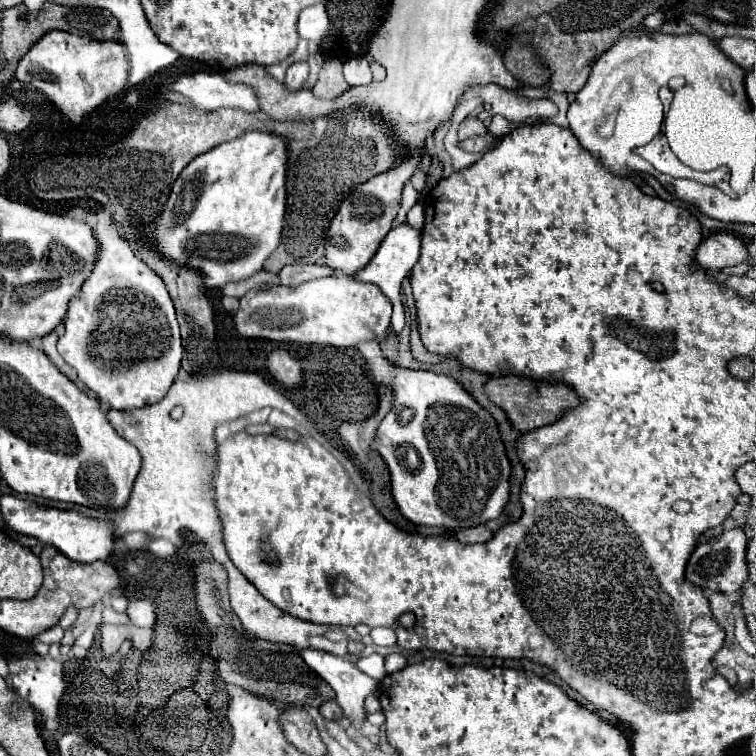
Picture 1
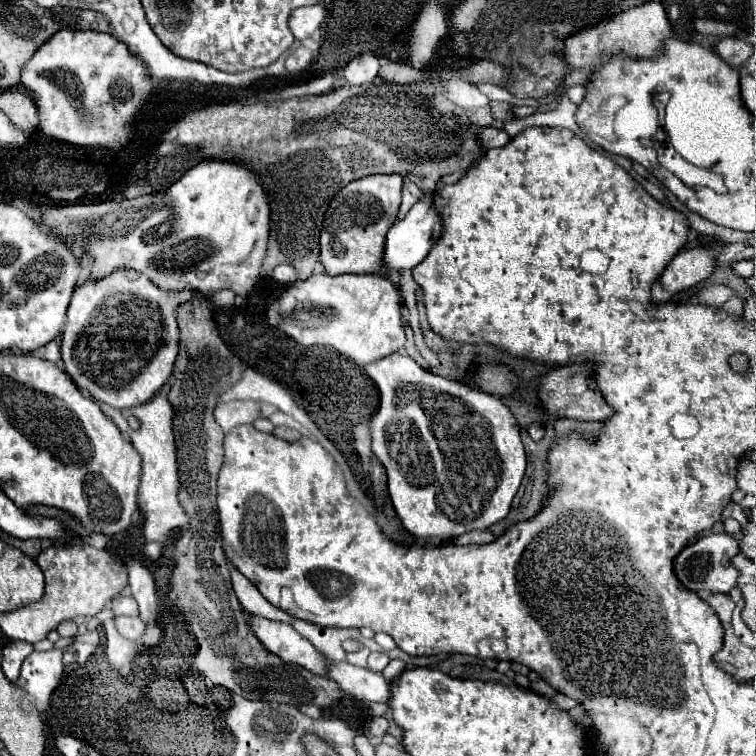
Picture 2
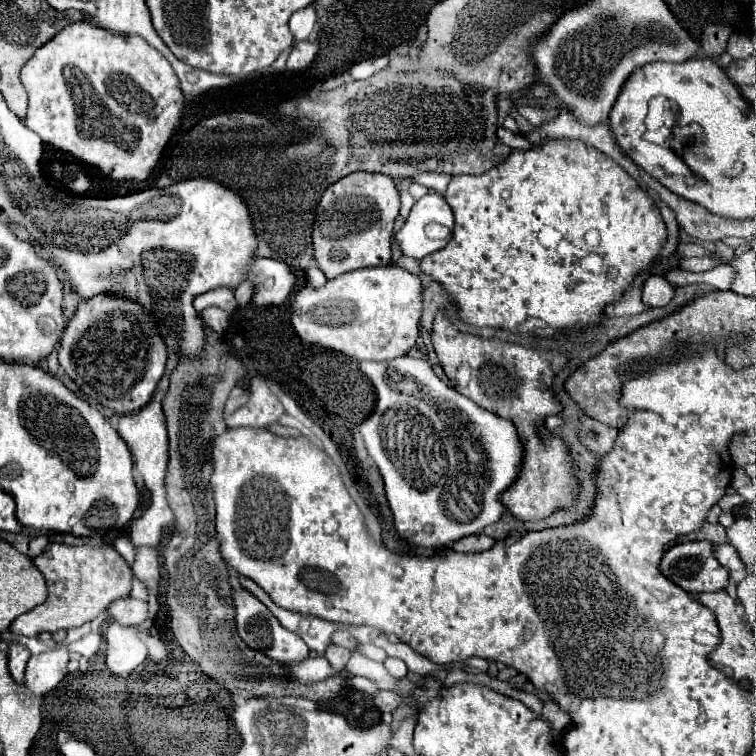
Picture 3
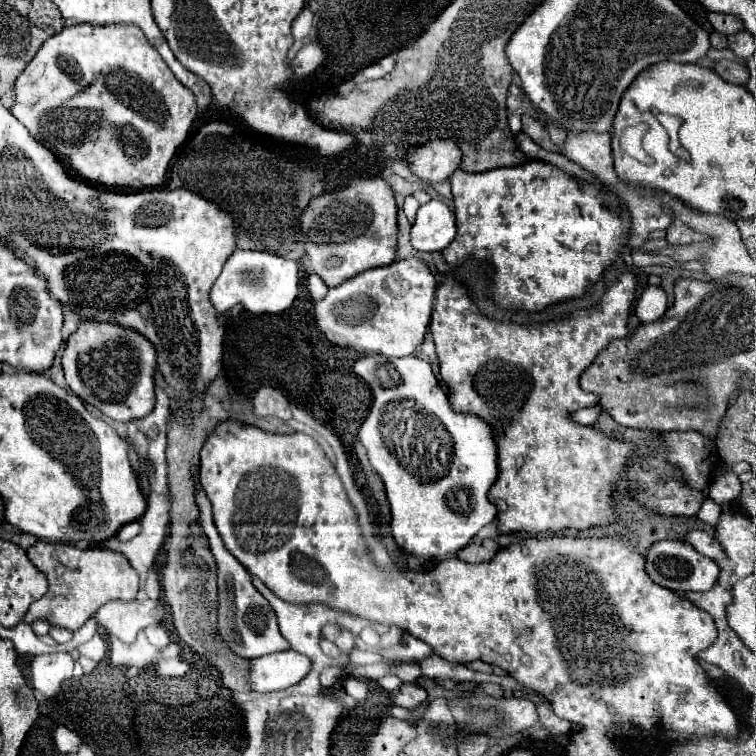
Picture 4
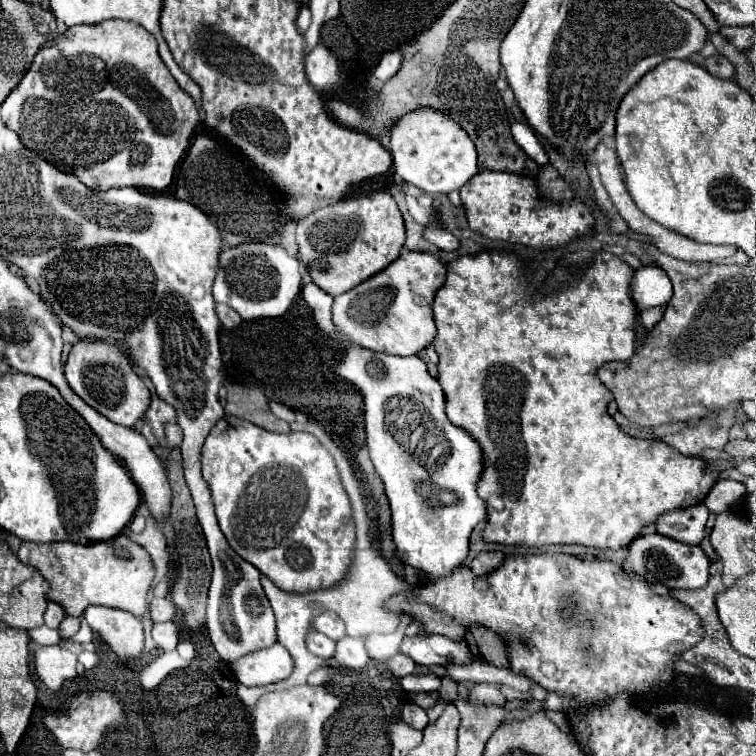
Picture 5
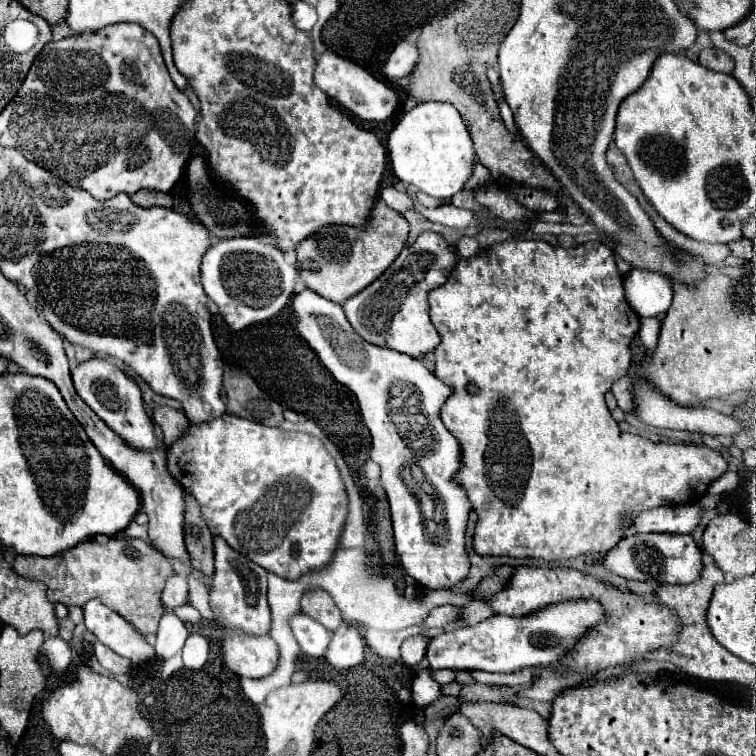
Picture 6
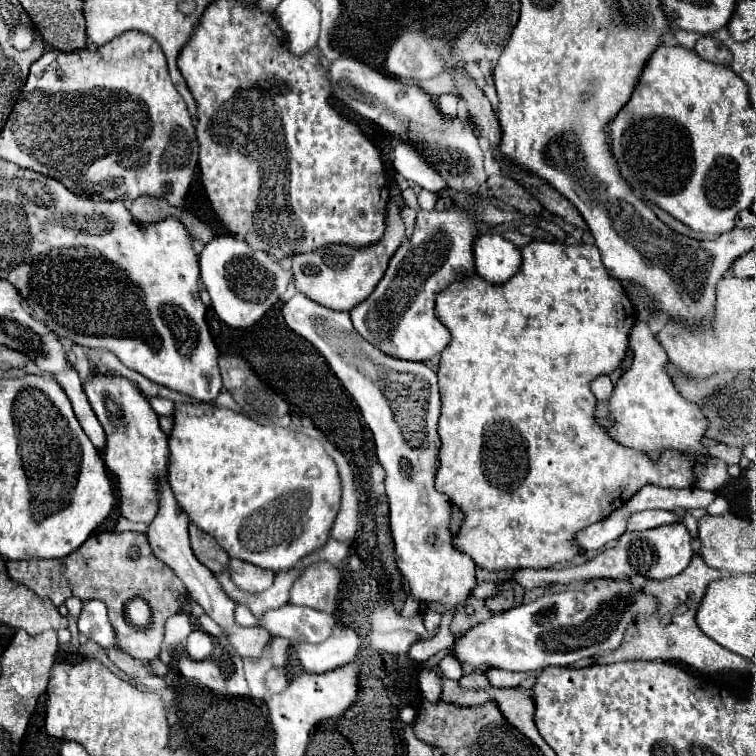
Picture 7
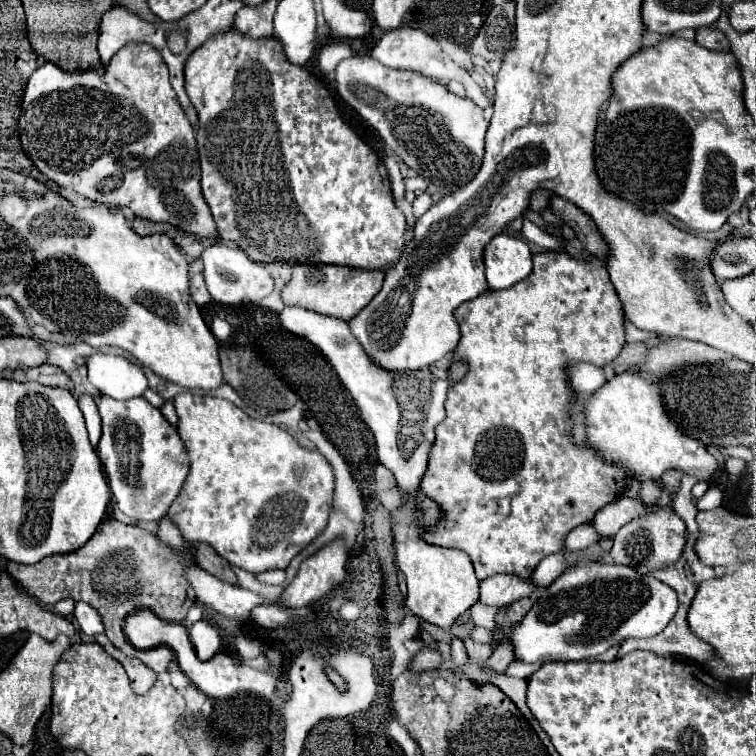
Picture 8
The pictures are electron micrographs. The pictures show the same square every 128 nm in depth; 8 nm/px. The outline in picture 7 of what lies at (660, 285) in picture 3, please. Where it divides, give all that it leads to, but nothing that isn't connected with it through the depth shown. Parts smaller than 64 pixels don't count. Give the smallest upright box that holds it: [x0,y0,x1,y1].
[608,320,710,454]

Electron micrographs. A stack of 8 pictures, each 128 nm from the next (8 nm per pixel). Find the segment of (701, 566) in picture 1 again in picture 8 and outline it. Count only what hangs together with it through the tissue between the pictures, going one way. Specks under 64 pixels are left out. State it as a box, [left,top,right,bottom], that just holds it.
[480,508,686,608]

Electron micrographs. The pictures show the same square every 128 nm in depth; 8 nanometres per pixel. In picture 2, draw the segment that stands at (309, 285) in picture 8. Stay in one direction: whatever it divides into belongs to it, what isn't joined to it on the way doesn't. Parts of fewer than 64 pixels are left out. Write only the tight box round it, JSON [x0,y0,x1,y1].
[320,174,402,276]

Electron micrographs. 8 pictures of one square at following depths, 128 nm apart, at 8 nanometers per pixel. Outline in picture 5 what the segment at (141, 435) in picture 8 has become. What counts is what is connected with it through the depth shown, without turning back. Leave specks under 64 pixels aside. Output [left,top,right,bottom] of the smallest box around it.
[64,338,150,428]

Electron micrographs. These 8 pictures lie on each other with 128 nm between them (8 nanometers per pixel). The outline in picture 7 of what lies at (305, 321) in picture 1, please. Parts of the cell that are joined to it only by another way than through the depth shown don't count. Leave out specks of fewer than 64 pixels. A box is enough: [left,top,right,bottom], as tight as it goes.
[350,210,478,362]

